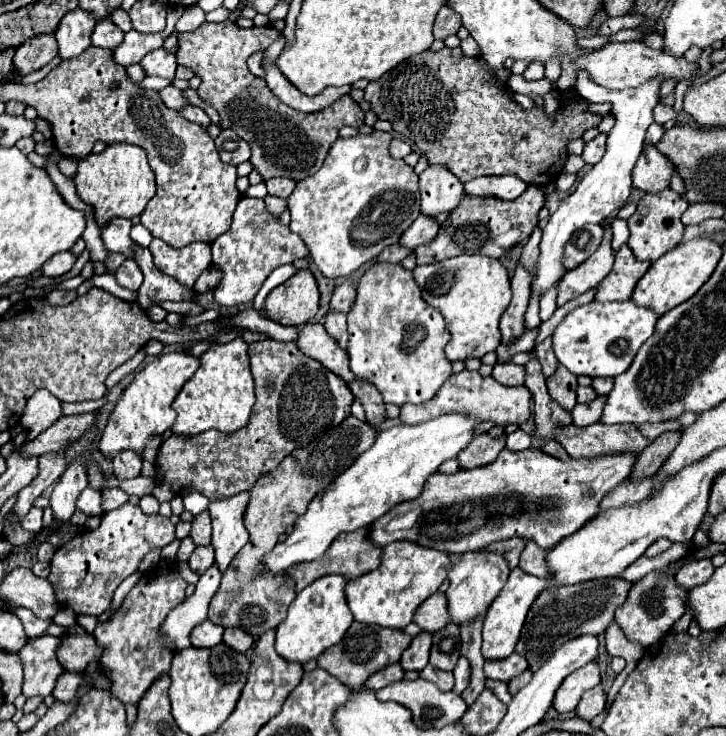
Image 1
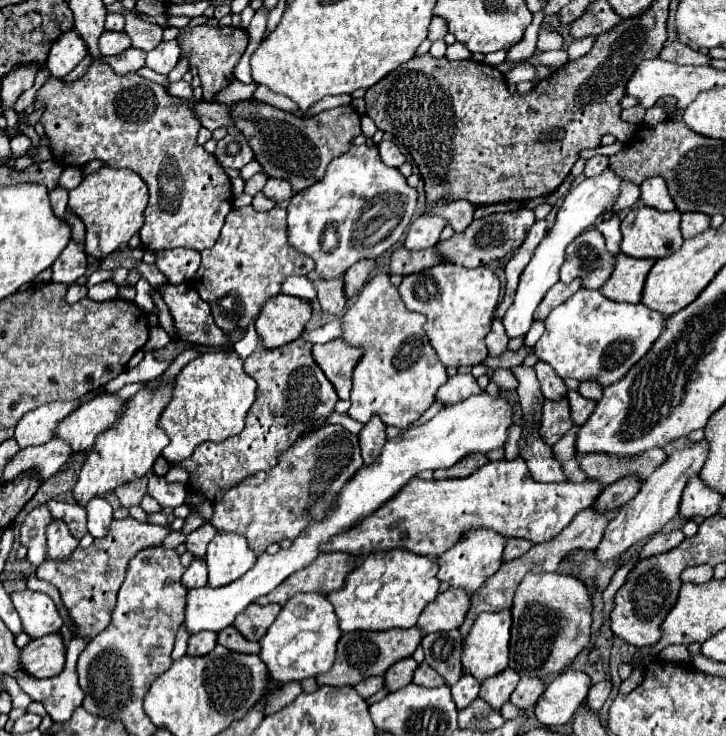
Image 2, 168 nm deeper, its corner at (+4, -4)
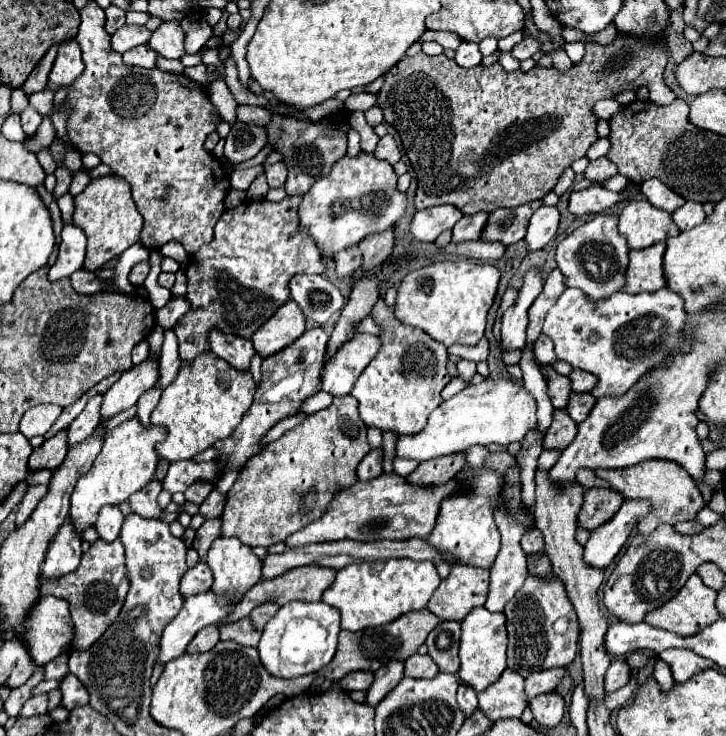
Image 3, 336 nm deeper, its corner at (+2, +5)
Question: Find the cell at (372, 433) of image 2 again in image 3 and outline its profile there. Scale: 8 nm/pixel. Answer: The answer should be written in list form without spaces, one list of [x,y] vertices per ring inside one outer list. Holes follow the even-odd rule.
[[[373,448],[359,464],[357,468],[357,476],[361,482],[373,480],[383,472],[383,450],[381,448]]]

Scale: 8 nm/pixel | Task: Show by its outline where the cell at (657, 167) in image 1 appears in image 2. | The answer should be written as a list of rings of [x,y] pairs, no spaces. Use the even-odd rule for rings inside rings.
[[[651,177],[641,187],[641,199],[647,207],[653,207],[657,211],[675,211],[675,203],[667,193],[667,185],[663,177]]]

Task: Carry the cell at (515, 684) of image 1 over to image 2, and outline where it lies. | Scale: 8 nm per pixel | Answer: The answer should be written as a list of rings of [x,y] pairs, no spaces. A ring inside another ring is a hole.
[[[521,677],[515,693],[511,695],[511,703],[515,707],[519,707],[519,709],[529,709],[539,701],[543,691],[545,691],[545,683],[541,679]]]

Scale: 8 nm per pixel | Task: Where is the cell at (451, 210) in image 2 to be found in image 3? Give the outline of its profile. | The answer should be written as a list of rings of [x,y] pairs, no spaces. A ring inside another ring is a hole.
[[[475,212],[473,216],[463,216],[461,222],[453,226],[453,242],[479,240],[485,222],[487,222],[487,212]]]

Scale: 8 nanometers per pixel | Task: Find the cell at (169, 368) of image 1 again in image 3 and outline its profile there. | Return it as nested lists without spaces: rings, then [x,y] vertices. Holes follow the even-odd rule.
[[[137,416],[121,422],[117,428],[113,428],[105,440],[103,448],[93,462],[91,470],[81,476],[81,480],[75,486],[75,492],[71,496],[71,522],[75,524],[77,532],[81,532],[87,526],[93,526],[97,520],[97,514],[101,506],[105,504],[121,504],[129,498],[129,494],[141,490],[149,480],[153,480],[155,466],[159,462],[159,456],[155,452],[155,444],[165,440],[165,428],[161,426],[143,426]]]

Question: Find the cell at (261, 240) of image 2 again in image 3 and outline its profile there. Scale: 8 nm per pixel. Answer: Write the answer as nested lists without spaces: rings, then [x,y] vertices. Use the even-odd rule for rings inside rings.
[[[287,196],[287,198],[281,200],[281,202],[249,200],[249,198],[247,198],[247,200],[243,200],[237,208],[231,208],[231,210],[225,210],[225,212],[223,212],[221,220],[219,220],[217,226],[215,226],[215,236],[213,236],[213,240],[211,240],[209,244],[201,246],[201,248],[191,256],[191,260],[189,260],[189,264],[187,264],[187,268],[185,268],[185,274],[187,274],[187,300],[191,302],[193,310],[191,310],[191,314],[185,314],[183,320],[179,320],[179,322],[175,324],[175,328],[173,328],[173,332],[175,332],[177,338],[179,338],[179,358],[181,358],[181,360],[191,362],[195,356],[199,356],[199,354],[203,354],[203,352],[209,352],[207,334],[209,334],[209,330],[211,330],[213,326],[217,326],[217,328],[223,330],[225,334],[235,334],[235,336],[251,338],[253,332],[255,332],[269,316],[273,316],[273,312],[289,298],[289,286],[287,286],[287,284],[289,284],[291,276],[299,274],[299,272],[305,272],[305,274],[321,274],[321,272],[325,270],[323,258],[321,258],[321,254],[319,254],[315,242],[313,242],[305,232],[299,232],[299,218],[297,218],[297,208],[299,208],[299,204],[301,204],[301,196]]]

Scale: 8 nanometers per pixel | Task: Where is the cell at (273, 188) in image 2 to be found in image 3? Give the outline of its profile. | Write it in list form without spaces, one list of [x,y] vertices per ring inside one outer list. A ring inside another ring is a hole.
[[[277,162],[277,164],[269,166],[269,168],[265,168],[265,176],[267,176],[267,184],[271,188],[281,188],[285,184],[285,180],[287,180],[287,168],[285,168],[283,162]]]

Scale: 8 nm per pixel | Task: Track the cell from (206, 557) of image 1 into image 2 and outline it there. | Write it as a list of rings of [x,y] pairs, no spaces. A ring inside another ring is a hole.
[[[193,559],[191,567],[183,573],[181,583],[187,589],[195,589],[195,587],[205,587],[207,585],[207,565],[203,559]]]

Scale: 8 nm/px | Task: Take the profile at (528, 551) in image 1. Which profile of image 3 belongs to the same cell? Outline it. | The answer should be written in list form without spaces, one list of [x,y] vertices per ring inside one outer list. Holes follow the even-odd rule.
[[[529,576],[521,590],[505,604],[503,610],[507,618],[509,632],[509,648],[507,648],[507,668],[519,672],[527,678],[531,672],[547,670],[547,668],[565,668],[573,662],[579,648],[579,624],[577,614],[573,612],[573,604],[565,596],[565,584],[557,580],[557,576],[549,576],[549,580],[541,580],[541,576]],[[565,618],[569,622],[563,634],[557,634],[553,624],[555,620]]]

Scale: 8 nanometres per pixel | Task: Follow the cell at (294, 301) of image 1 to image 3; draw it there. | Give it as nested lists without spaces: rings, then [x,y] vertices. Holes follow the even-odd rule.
[[[289,298],[277,312],[251,336],[255,352],[265,358],[295,342],[305,332],[305,316]]]

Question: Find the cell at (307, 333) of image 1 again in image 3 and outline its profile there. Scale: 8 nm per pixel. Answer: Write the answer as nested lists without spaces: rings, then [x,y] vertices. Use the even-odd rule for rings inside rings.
[[[355,334],[345,342],[345,348],[325,360],[323,366],[323,390],[333,396],[345,396],[351,392],[355,380],[361,376],[365,366],[377,354],[381,342],[373,334]]]

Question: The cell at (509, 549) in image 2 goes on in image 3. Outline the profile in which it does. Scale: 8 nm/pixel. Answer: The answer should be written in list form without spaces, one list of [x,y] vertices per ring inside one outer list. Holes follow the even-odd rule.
[[[531,528],[523,534],[521,538],[521,548],[525,550],[525,554],[533,554],[533,552],[539,552],[543,550],[543,536],[541,536],[541,530],[539,528]]]

